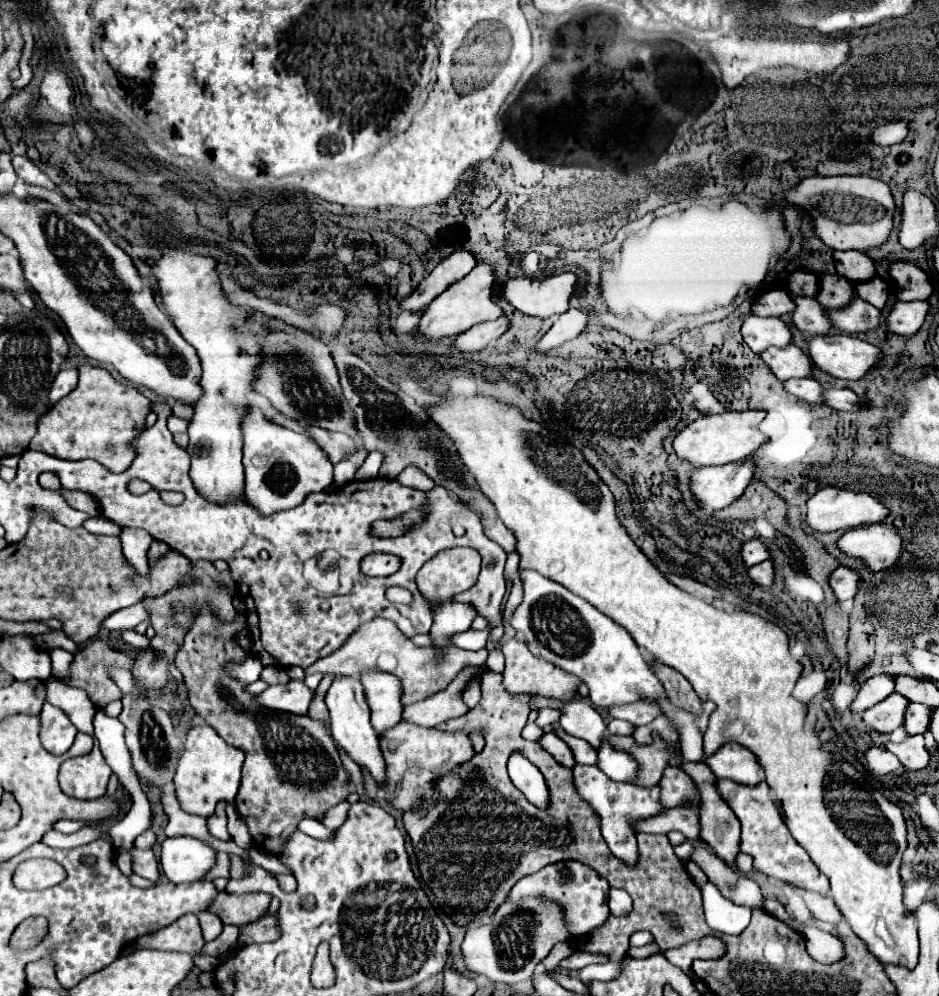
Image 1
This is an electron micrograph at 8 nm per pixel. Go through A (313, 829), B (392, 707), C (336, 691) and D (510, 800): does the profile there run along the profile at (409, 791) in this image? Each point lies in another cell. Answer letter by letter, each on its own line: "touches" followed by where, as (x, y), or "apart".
A: apart
B: touches (390, 729)
C: touches (384, 761)
D: touches (435, 785)

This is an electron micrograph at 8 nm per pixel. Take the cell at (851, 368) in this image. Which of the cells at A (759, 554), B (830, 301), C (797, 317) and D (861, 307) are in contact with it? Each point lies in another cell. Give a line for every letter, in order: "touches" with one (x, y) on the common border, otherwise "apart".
A: apart
B: apart
C: touches (820, 334)
D: touches (844, 332)

